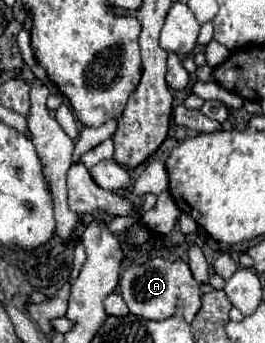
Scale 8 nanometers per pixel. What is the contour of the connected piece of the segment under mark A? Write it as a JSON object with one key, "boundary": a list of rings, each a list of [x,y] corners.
{"boundary":[[[154,258],[140,266],[130,266],[120,276],[120,296],[128,310],[144,320],[166,320],[176,314],[178,302],[184,306],[184,318],[190,322],[200,308],[200,284],[192,278],[186,262]]]}

